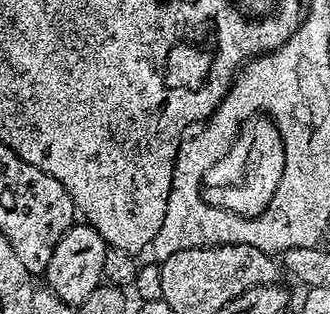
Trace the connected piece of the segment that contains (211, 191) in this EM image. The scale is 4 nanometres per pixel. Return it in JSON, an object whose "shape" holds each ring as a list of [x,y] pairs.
{"shape":[[[262,114],[253,119],[251,126],[253,136],[250,148],[248,144],[246,165],[239,187],[219,182],[210,182],[202,187],[204,202],[212,206],[215,211],[232,212],[242,220],[254,220],[268,208],[268,203],[271,202],[276,187],[280,184],[284,174],[284,144],[274,120],[270,116]]]}

